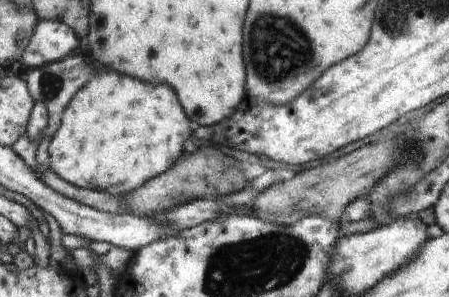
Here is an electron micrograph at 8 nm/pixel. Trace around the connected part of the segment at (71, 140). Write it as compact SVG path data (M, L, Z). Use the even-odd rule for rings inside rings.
M117 71L93 72L91 81L65 107L61 123L49 143L49 170L81 189L127 195L147 181L165 173L184 154L183 143L191 138L190 119L169 85L151 85Z

